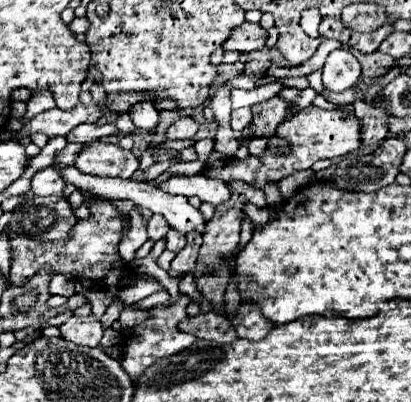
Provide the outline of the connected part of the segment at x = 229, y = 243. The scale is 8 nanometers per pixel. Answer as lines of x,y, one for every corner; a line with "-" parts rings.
232,181
232,183
228,183
228,187
230,187
230,199
216,206
214,217
206,223
204,243
200,247
196,269
192,273
200,295
212,305
212,309
216,313
224,313
226,311
224,293
226,293
226,287
230,283
228,259
232,259
234,249
240,243
240,215
242,215
243,205
248,201
248,203
254,203
258,207
264,207
264,193
262,193
262,189
246,185
242,181

